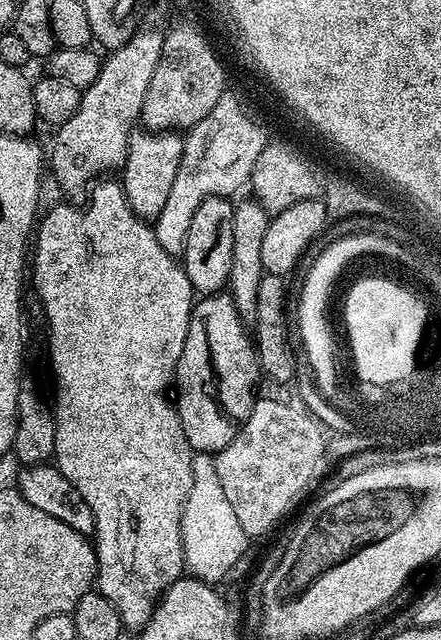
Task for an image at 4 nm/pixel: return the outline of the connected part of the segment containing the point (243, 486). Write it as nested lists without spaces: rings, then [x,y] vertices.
[[[264,397],[258,398],[251,409],[251,417],[247,417],[231,445],[216,452],[215,469],[223,484],[223,494],[231,504],[231,509],[235,509],[235,517],[239,525],[243,525],[246,536],[267,534],[300,501],[301,494],[316,477],[321,462],[326,462],[326,432],[308,411],[296,411],[293,406],[292,402],[280,403]]]

